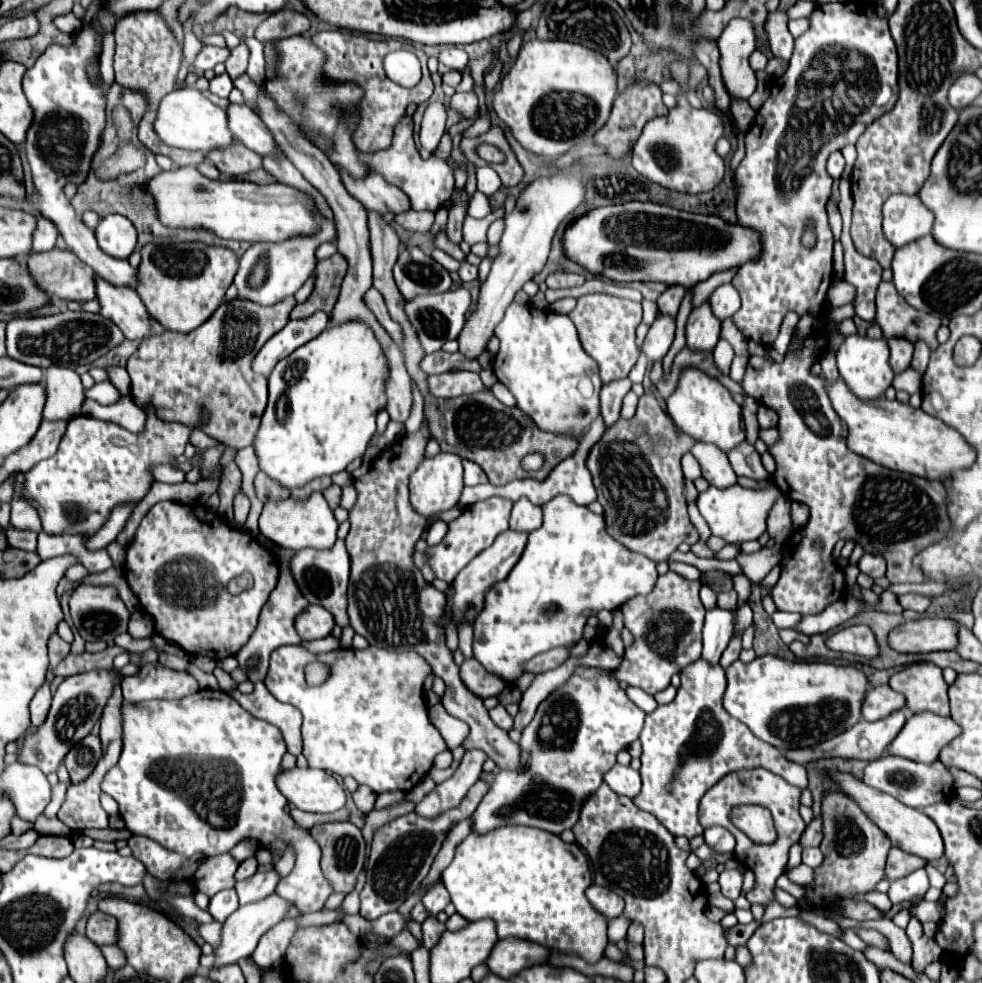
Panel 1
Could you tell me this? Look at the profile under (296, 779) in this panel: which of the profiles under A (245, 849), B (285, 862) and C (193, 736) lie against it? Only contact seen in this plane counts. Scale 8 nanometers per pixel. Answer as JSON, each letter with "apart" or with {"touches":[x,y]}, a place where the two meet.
{"A":"apart","B":"apart","C":{"touches":[277,788]}}

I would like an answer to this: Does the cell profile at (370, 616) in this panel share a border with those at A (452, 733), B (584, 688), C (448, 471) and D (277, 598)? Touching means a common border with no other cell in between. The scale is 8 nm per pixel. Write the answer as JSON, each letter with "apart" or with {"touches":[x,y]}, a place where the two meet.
{"A":{"touches":[457,718]},"B":{"touches":[520,762]},"C":{"touches":[408,492]},"D":"apart"}

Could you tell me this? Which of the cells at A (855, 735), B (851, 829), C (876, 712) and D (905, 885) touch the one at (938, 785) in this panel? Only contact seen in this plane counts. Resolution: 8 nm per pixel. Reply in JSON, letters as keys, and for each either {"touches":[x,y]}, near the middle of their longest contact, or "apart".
{"A":{"touches":[877,758]},"B":"apart","C":"apart","D":"apart"}

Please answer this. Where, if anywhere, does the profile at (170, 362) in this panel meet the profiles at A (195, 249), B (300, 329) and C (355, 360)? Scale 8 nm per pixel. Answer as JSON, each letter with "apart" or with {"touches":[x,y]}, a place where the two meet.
{"A":{"touches":[197,326]},"B":{"touches":[260,349]},"C":{"touches":[263,412]}}

